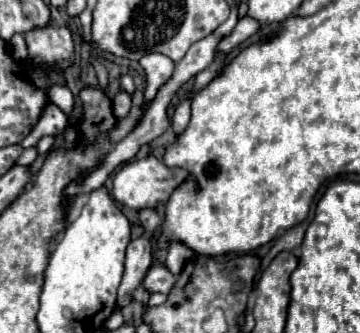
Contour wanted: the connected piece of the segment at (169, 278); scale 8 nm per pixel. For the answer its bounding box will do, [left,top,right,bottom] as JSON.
[142,266,176,294]

